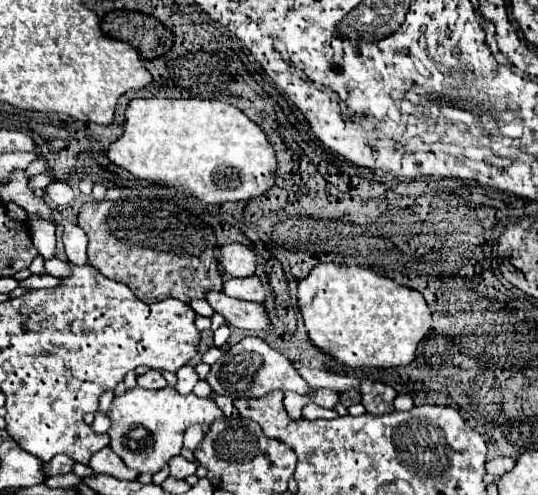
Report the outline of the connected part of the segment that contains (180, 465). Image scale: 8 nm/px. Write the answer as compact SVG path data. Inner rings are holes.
M176 455L170 459L170 477L174 479L186 479L188 475L194 475L196 463L184 459L182 455Z

